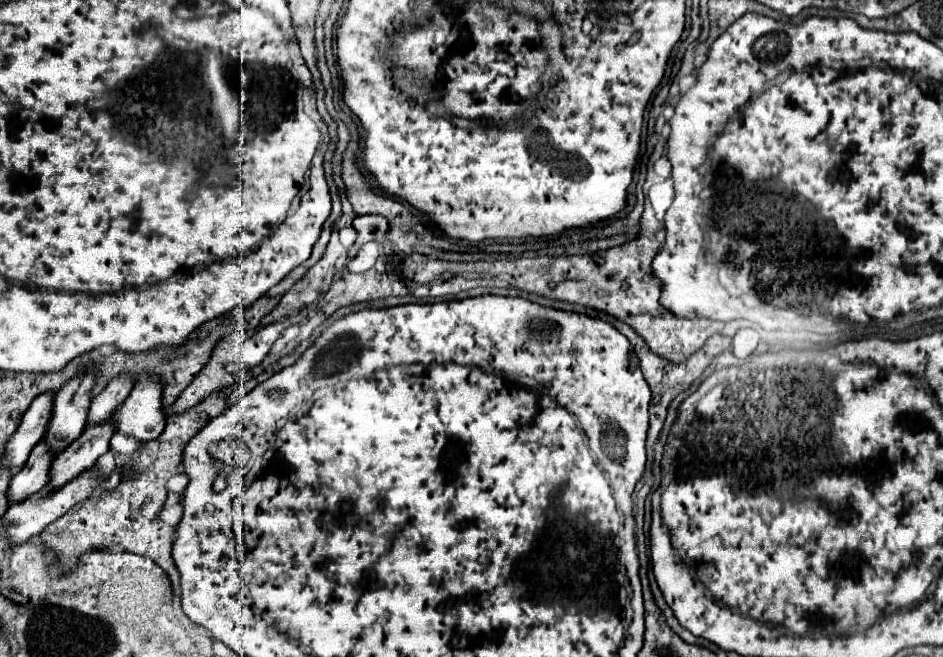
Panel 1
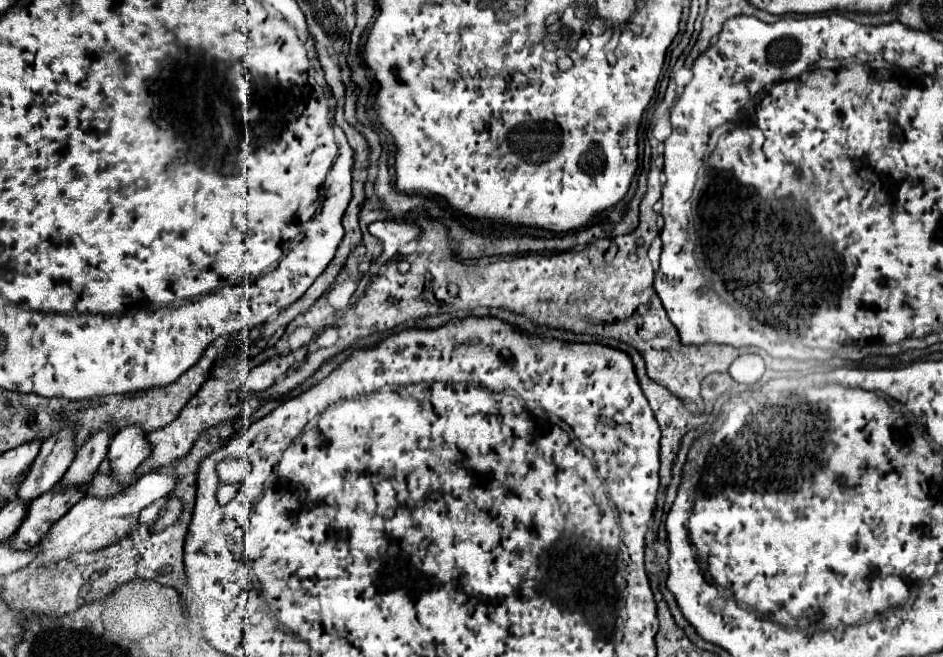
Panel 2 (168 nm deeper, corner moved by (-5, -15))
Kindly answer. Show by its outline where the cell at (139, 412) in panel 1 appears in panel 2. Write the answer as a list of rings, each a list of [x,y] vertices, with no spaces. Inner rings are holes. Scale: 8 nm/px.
[[[140,426],[122,428],[114,434],[108,448],[112,476],[116,476],[124,484],[130,484],[134,470],[148,458],[148,454],[150,444],[146,440],[146,434],[140,432]]]

